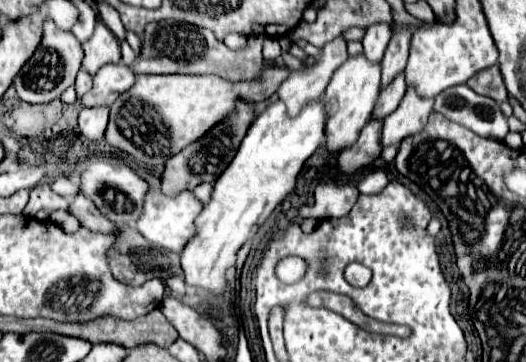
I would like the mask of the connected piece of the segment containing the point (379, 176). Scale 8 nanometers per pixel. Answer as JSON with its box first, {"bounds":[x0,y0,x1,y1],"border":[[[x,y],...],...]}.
{"bounds":[359,170,387,194],"border":[[[375,170],[375,172],[371,172],[371,174],[367,174],[361,182],[359,182],[359,192],[361,194],[377,194],[377,192],[381,192],[385,186],[387,186],[387,174],[383,172],[383,170]]]}

